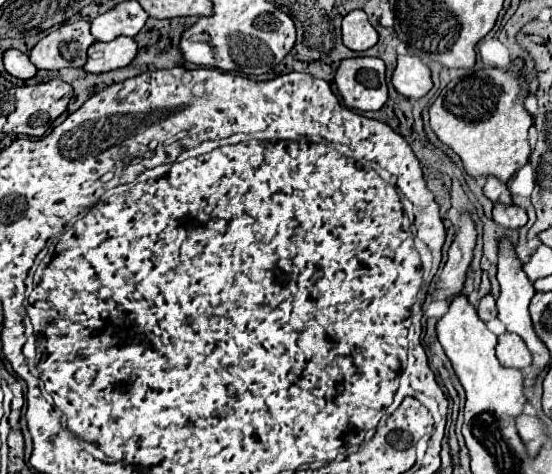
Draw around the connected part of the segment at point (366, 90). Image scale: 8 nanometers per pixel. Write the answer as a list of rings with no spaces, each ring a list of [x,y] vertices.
[[[354,57],[340,61],[334,83],[348,109],[378,111],[388,99],[384,61],[378,57]]]

